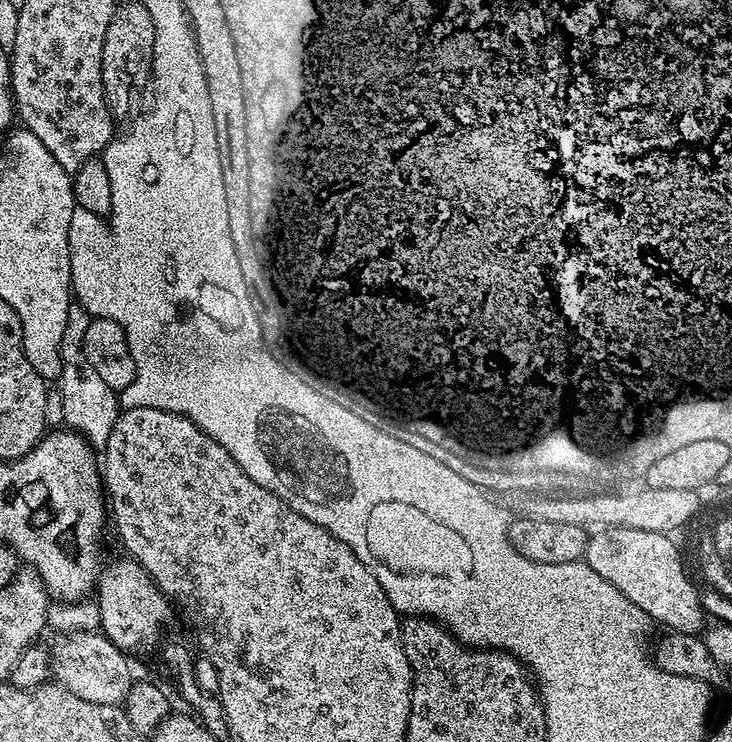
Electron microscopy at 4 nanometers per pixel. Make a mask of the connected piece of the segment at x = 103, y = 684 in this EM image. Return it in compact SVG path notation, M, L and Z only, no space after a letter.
M103 631L69 632L60 638L56 645L51 645L50 651L52 654L51 675L55 683L67 688L70 694L78 694L78 698L86 698L86 702L95 704L115 704L117 706L124 704L134 683L134 676L128 669L130 660L118 646L114 646L114 642L108 640Z

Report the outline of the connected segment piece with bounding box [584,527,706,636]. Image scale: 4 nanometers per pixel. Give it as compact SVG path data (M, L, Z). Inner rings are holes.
M601 527L588 538L588 549L584 560L602 574L606 582L618 586L638 610L647 614L657 625L665 624L665 629L695 636L703 633L704 608L700 596L680 561L680 552L672 545L673 537L663 532L647 532L627 527Z

